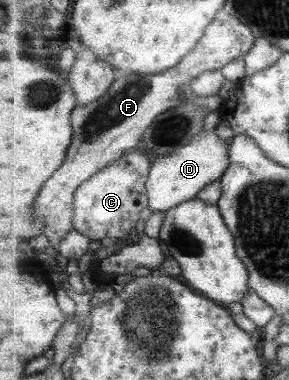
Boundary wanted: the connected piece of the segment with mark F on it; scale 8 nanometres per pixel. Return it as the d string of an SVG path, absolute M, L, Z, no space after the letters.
M220 16L206 28L200 43L176 67L161 74L120 73L105 96L91 104L75 107L72 112L73 138L65 164L41 190L33 210L39 220L44 220L43 234L51 240L51 244L59 248L65 236L74 230L74 196L85 181L123 158L127 151L137 148L145 129L153 124L157 116L183 103L193 79L204 72L221 70L237 58L246 57L255 44L255 33L247 24L231 16Z

